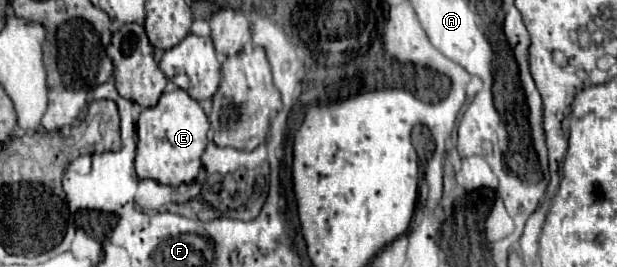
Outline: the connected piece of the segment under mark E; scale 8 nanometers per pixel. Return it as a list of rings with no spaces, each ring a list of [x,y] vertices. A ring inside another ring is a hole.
[[[183,89],[163,93],[155,107],[143,109],[137,121],[137,155],[135,171],[141,179],[153,179],[165,185],[193,183],[203,169],[201,155],[207,147],[209,119],[201,105]]]

